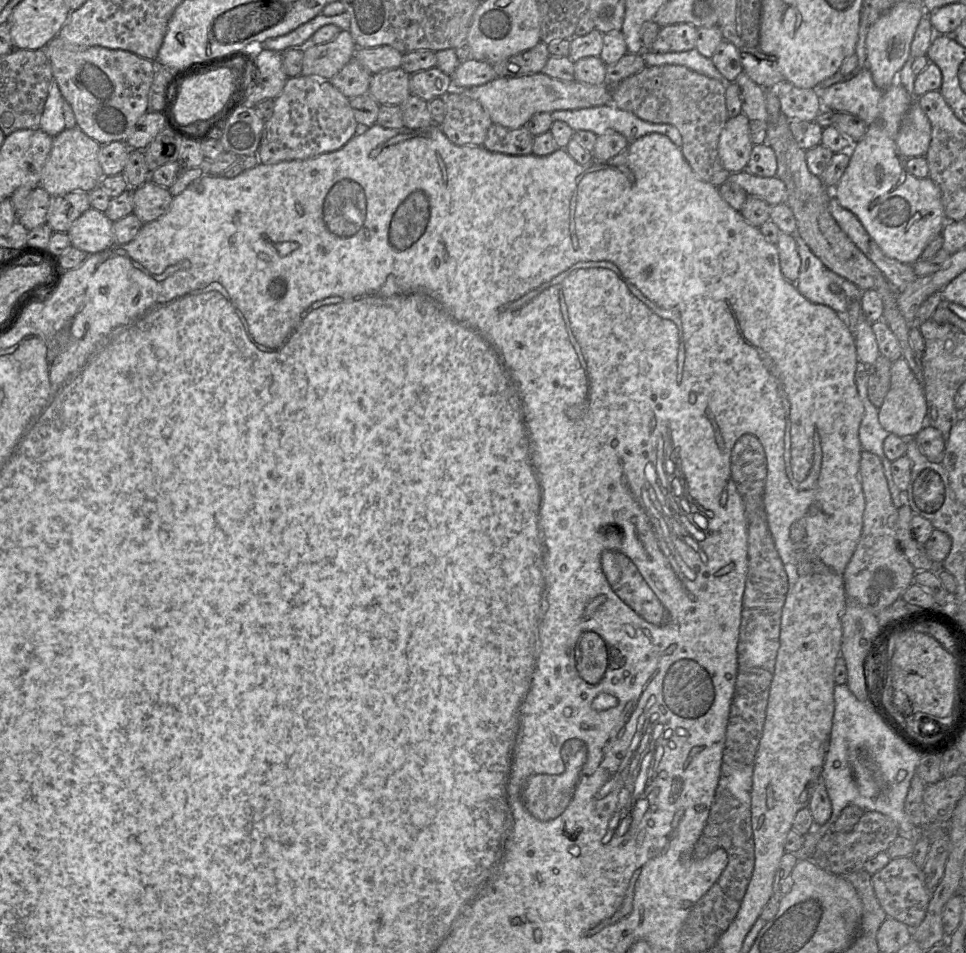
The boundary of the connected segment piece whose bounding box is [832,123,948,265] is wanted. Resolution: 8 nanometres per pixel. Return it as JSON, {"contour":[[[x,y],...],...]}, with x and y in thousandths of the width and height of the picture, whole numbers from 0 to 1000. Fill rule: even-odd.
{"contour":[[[909,129],[899,131],[894,143],[884,150],[879,157],[879,171],[869,191],[861,199],[861,207],[882,222],[913,264],[935,277],[946,277],[952,272],[958,259],[975,244],[981,233],[974,210],[974,200],[969,192],[960,187],[949,187],[937,175],[937,168],[927,146],[919,143],[914,132]]]}

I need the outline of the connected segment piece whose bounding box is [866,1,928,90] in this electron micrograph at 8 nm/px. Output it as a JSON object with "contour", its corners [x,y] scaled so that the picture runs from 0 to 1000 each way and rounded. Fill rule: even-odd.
{"contour":[[[932,2],[913,15],[899,30],[896,38],[896,70],[906,90],[918,93],[929,85],[930,78],[942,61],[942,48],[955,16],[961,15],[953,4]]]}

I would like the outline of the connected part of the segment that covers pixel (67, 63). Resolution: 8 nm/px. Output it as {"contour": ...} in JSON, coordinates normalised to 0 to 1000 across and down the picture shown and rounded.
{"contour":[[[60,37],[51,44],[47,52],[63,100],[76,114],[79,133],[104,152],[130,148],[143,126],[153,116],[153,99],[163,72],[160,65],[125,51],[112,51],[105,48],[81,49]]]}

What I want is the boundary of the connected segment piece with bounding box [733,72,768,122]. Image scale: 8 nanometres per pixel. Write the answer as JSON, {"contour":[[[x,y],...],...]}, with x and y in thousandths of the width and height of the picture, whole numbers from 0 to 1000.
{"contour":[[[771,76],[766,77],[759,87],[766,93],[768,119],[775,127],[793,128],[795,126],[793,94],[780,86]]]}

